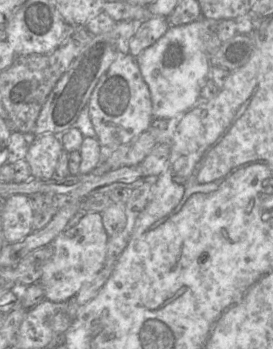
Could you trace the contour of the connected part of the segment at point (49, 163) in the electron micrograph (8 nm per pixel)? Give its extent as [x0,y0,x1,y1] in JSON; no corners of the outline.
[24,134,63,180]

